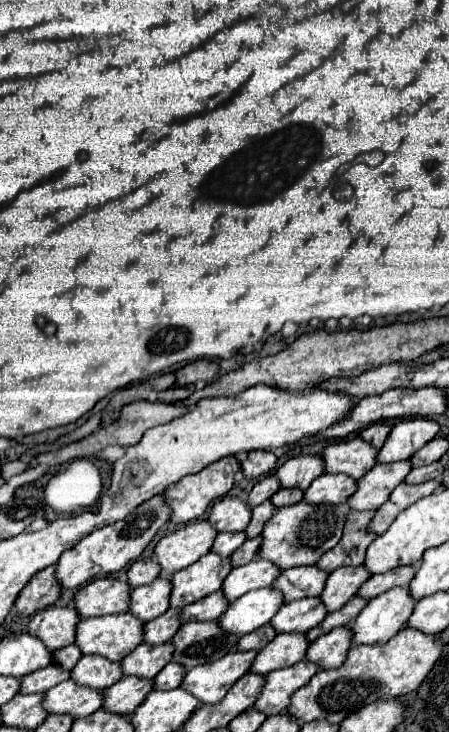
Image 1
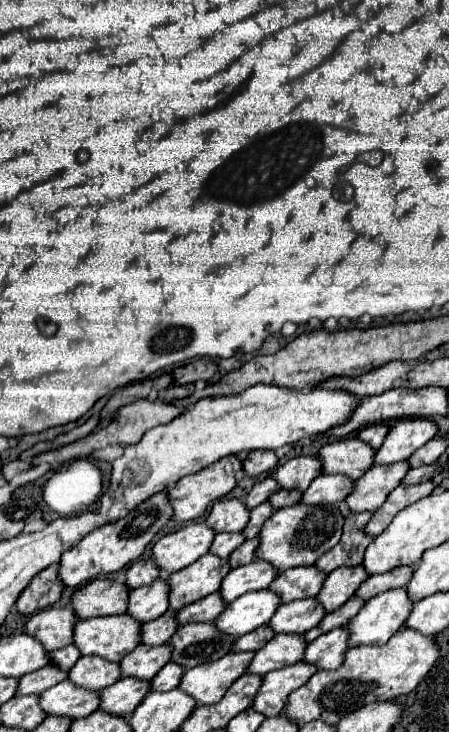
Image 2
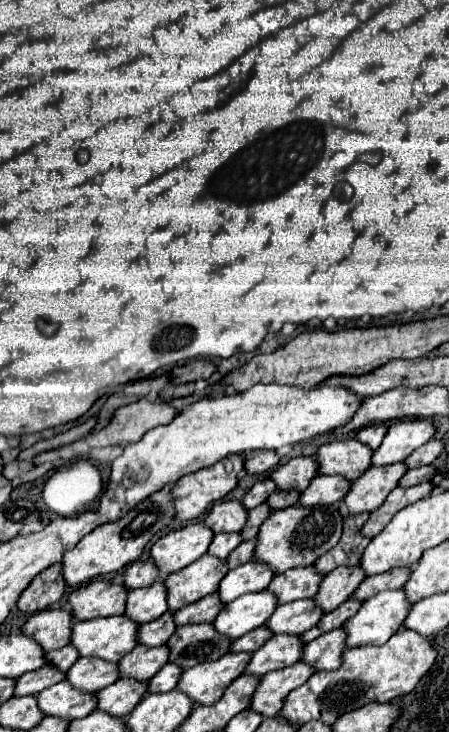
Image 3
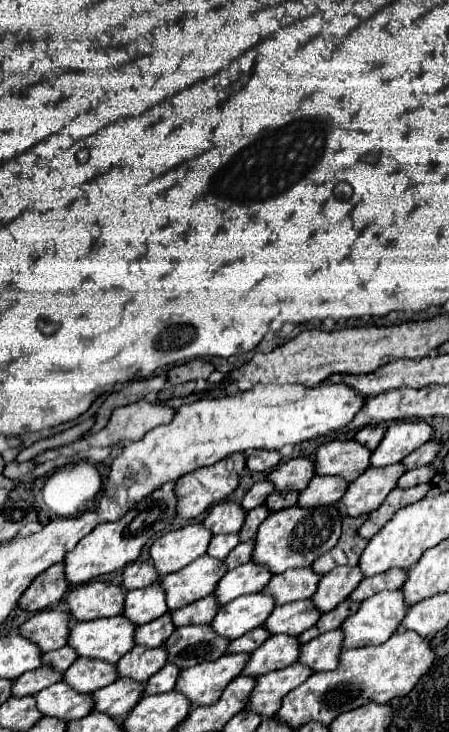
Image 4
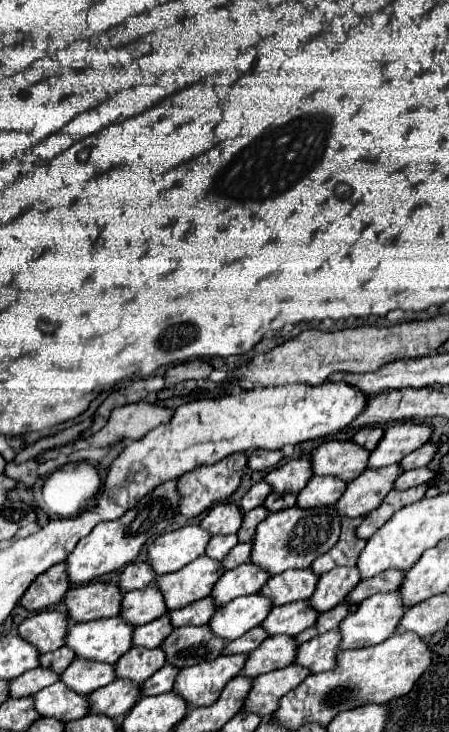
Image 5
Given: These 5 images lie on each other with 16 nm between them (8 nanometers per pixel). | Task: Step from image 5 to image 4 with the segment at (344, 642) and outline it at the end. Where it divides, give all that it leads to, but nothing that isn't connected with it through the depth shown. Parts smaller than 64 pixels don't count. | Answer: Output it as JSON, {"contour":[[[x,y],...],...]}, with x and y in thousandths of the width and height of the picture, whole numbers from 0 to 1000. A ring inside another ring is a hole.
{"contour":[[[891,806],[842,809],[811,820],[797,836],[762,850],[762,885],[806,885],[860,877],[882,863],[900,839],[904,825]]]}

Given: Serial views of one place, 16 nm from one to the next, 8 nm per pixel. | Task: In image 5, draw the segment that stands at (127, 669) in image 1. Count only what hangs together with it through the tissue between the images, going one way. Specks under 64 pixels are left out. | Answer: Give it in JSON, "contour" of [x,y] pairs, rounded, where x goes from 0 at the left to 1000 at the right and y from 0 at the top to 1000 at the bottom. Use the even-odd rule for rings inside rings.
{"contour":[[[294,885],[254,907],[254,918],[258,926],[290,929],[298,934],[321,934],[321,929],[330,929],[365,907],[370,907],[370,896],[356,885],[347,888]]]}

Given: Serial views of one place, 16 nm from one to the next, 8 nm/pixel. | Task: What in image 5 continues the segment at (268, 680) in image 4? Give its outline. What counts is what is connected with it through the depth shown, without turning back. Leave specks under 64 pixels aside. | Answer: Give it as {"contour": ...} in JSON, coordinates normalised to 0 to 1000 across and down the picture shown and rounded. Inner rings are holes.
{"contour":[[[637,910],[561,926],[561,940],[543,956],[539,973],[561,973],[575,978],[597,978],[615,970],[624,951],[659,940],[690,918],[668,910]]]}

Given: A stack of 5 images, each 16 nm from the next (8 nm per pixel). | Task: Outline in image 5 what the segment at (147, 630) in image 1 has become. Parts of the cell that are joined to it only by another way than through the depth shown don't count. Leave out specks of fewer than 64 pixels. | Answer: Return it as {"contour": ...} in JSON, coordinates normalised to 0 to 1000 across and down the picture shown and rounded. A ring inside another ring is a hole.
{"contour":[[[361,842],[352,847],[339,847],[321,855],[298,858],[294,866],[294,883],[321,883],[321,885],[352,885],[356,877],[365,874],[365,869],[374,869],[374,863],[383,863],[383,855],[374,852],[374,844]]]}

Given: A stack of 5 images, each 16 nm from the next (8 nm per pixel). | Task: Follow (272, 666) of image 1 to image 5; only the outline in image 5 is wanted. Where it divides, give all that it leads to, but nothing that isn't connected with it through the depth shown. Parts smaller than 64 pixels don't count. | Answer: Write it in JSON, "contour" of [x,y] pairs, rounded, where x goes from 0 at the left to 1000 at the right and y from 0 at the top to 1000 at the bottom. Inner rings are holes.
{"contour":[[[601,869],[570,888],[561,888],[552,893],[530,923],[566,926],[566,923],[592,921],[601,915],[633,913],[633,910],[650,907],[655,893],[659,893],[655,872],[646,872],[646,869]]]}

